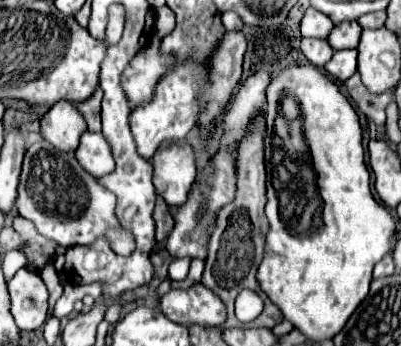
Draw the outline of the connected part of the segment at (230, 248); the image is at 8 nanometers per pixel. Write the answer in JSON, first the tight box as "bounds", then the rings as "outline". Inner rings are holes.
{"bounds":[201,117,283,329],"outline":[[[257,117],[253,133],[247,135],[243,139],[243,143],[239,145],[237,195],[229,205],[225,205],[219,211],[217,225],[215,225],[211,239],[209,239],[209,253],[205,259],[205,273],[203,273],[201,283],[207,285],[207,289],[211,289],[213,293],[217,293],[221,297],[221,301],[225,301],[225,307],[227,307],[227,321],[223,323],[225,327],[269,327],[269,329],[273,329],[277,323],[283,321],[281,309],[261,291],[261,287],[255,279],[255,271],[257,271],[257,265],[261,263],[261,257],[263,257],[263,245],[265,245],[265,235],[267,235],[267,227],[269,227],[265,213],[263,213],[265,203],[267,203],[265,163],[263,163],[263,129],[265,129],[265,119]],[[247,287],[261,295],[261,299],[265,301],[265,309],[255,321],[241,323],[233,313],[233,303],[235,303],[237,293]]]}

